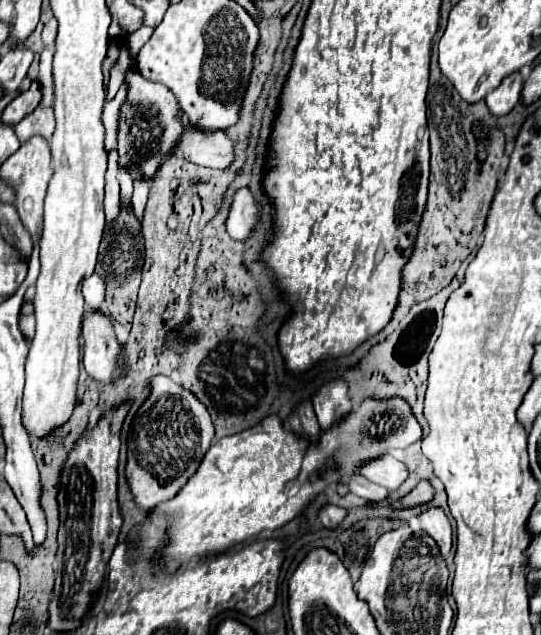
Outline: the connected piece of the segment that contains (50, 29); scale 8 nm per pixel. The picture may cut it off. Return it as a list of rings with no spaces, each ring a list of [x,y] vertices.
[[[50,20],[50,22],[44,26],[44,30],[42,30],[42,42],[44,42],[46,48],[52,48],[52,46],[54,46],[56,28],[58,28],[58,24],[56,24],[54,20]]]

